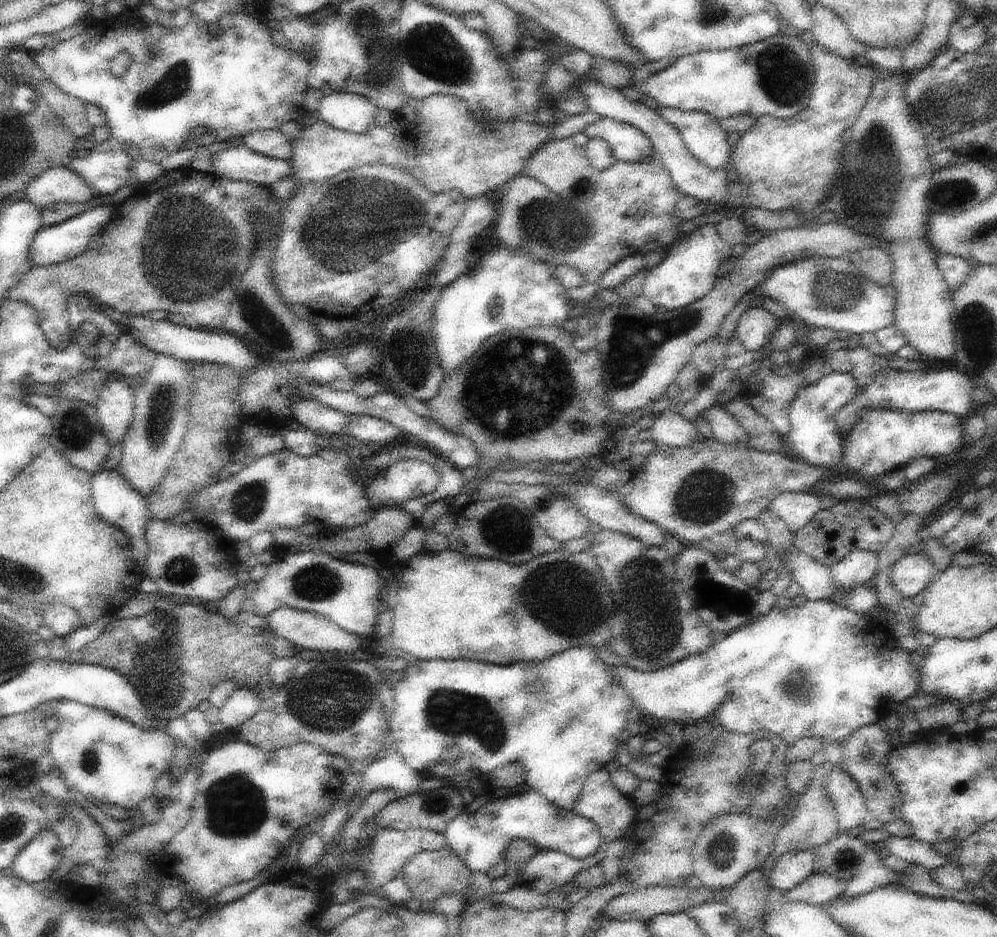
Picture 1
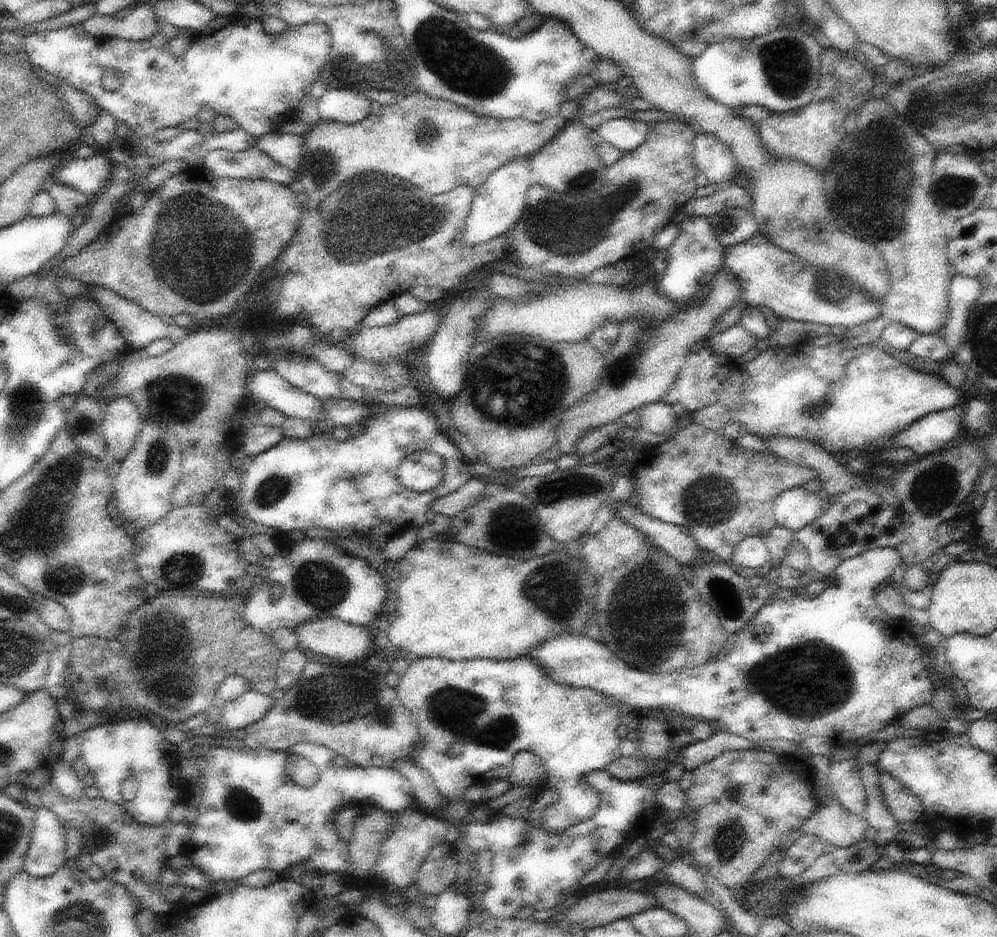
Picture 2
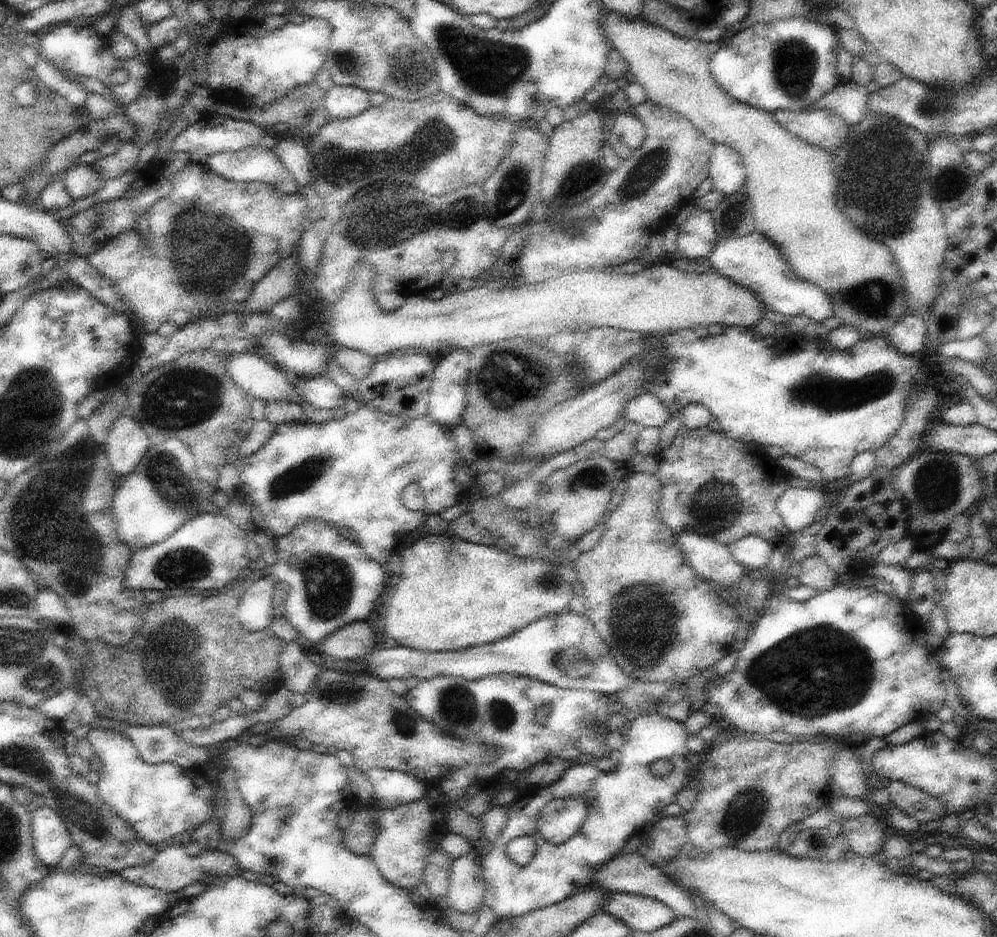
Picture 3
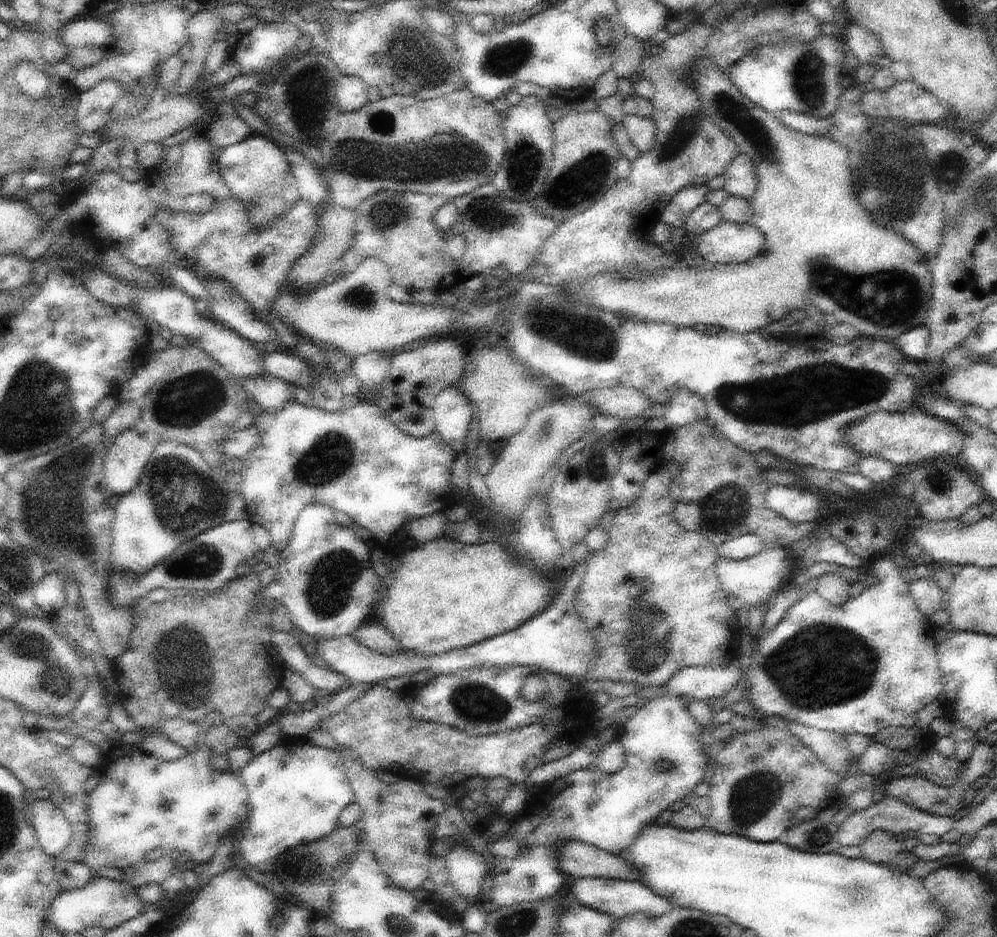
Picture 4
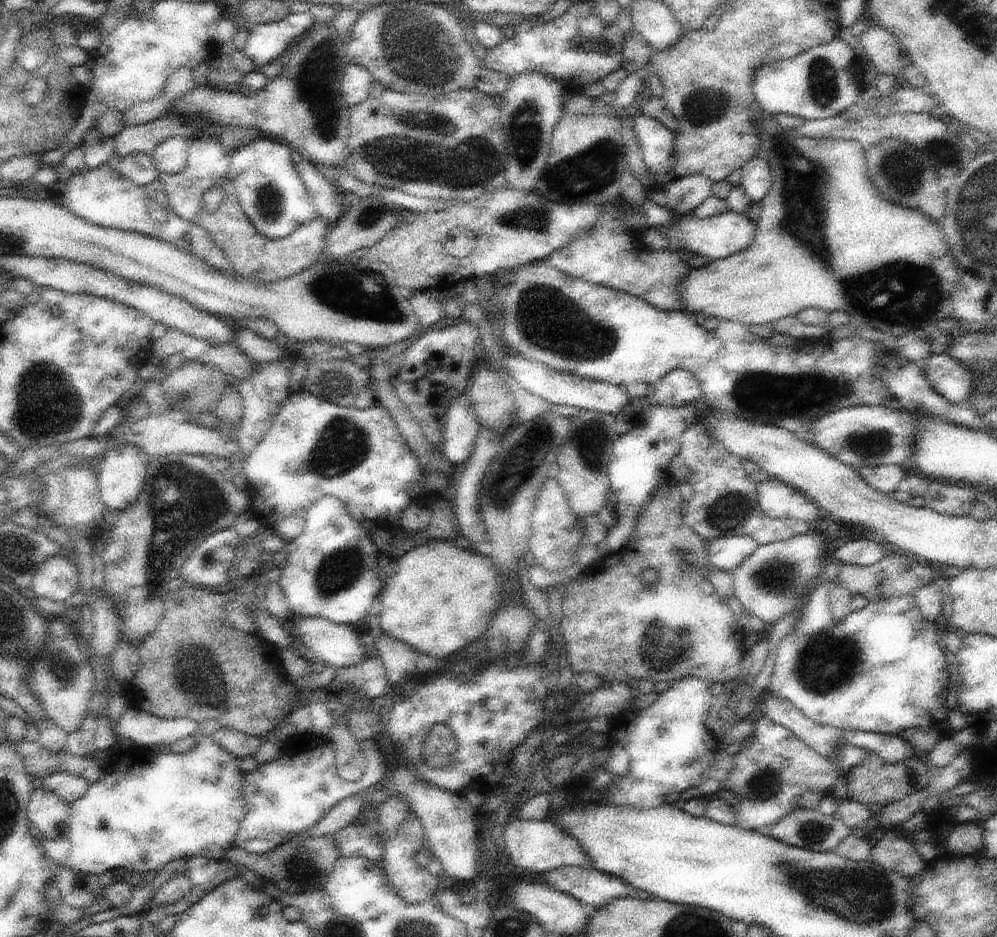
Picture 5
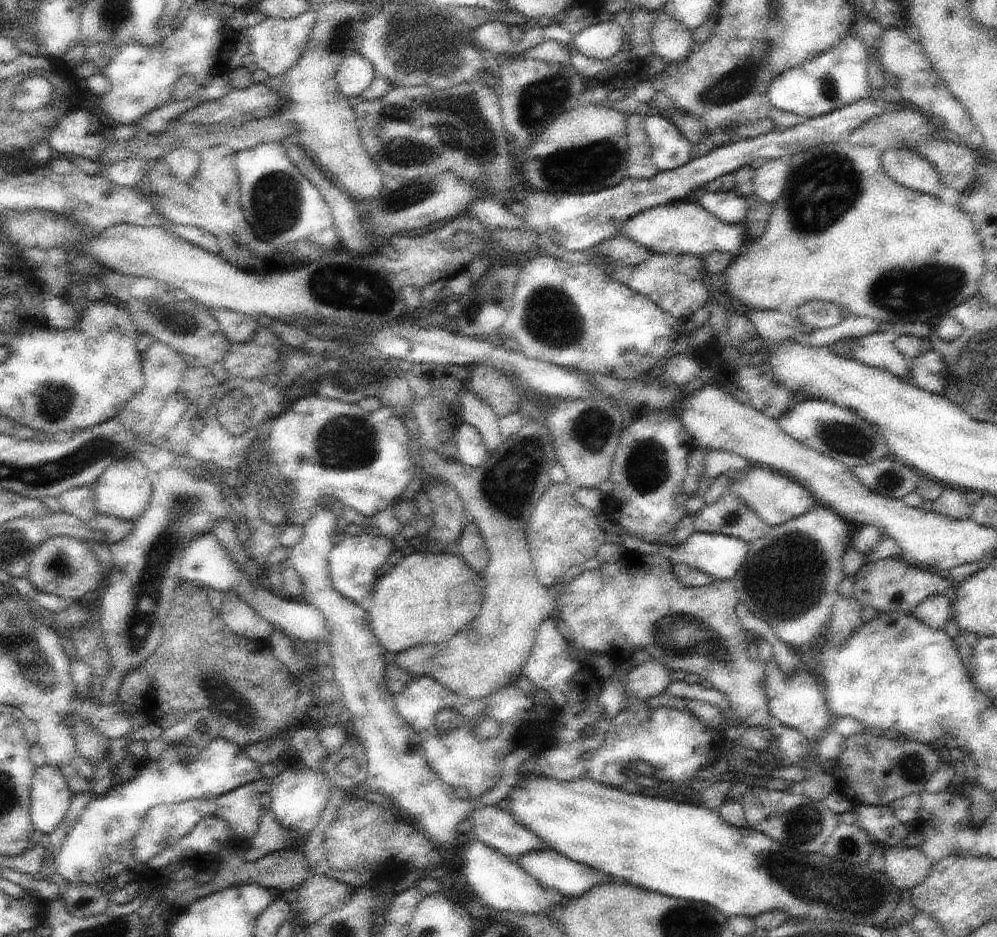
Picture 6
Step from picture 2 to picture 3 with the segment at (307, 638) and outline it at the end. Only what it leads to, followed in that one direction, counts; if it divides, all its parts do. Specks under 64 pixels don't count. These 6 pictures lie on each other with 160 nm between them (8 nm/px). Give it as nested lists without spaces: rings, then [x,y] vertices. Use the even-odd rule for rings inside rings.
[[[353,622],[320,643],[320,650],[336,660],[369,656],[376,650],[376,634],[368,622]]]

